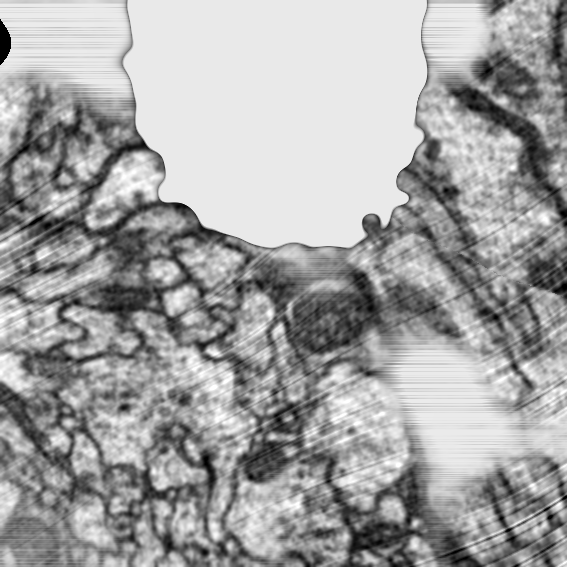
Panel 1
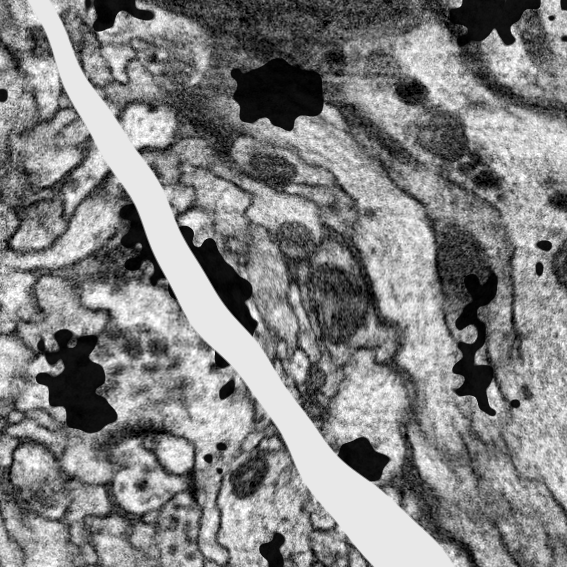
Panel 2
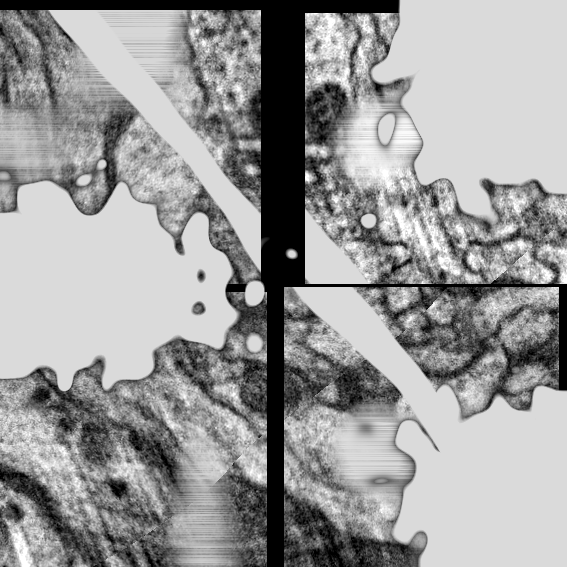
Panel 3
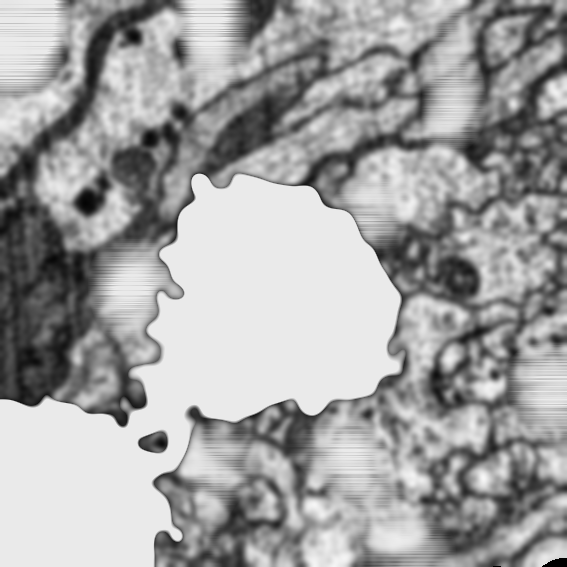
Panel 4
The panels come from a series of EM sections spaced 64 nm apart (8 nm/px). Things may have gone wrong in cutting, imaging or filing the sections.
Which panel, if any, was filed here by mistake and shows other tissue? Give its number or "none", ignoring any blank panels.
none

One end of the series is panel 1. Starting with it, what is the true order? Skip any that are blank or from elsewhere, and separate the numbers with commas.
1, 3, 4, 2

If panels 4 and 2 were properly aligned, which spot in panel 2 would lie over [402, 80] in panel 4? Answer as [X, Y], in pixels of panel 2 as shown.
[472, 420]

